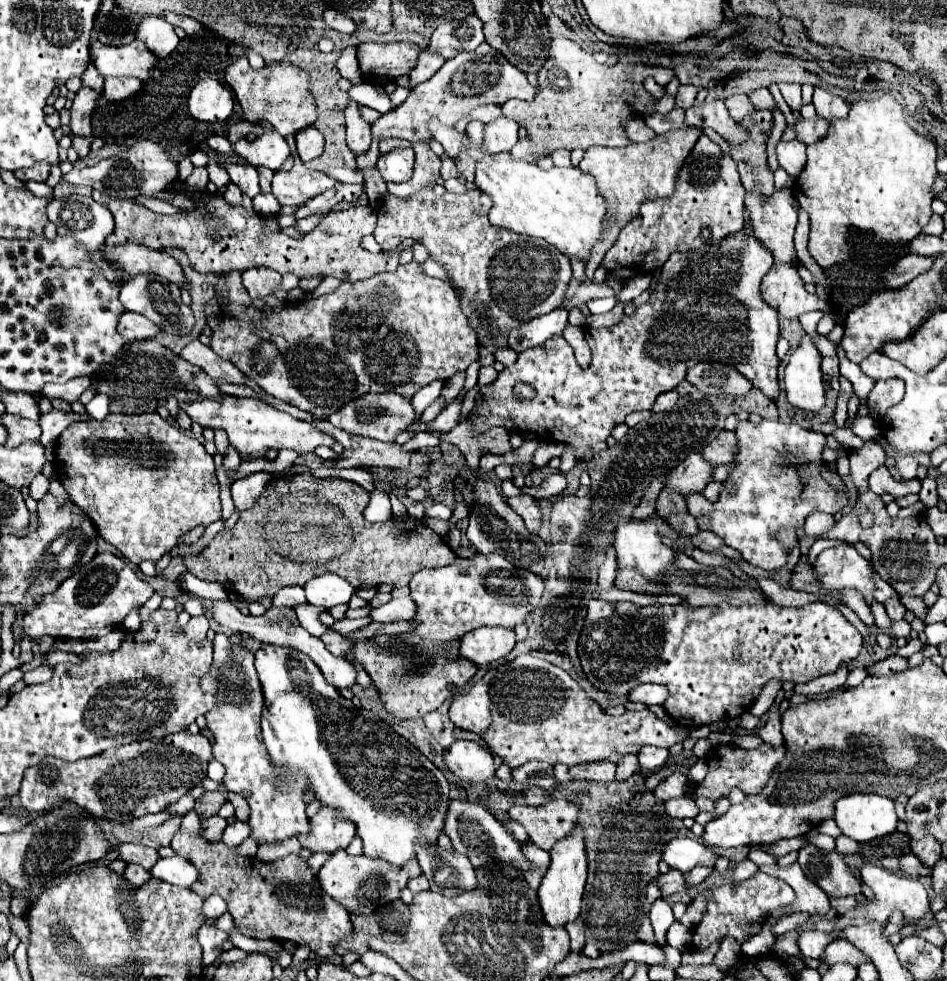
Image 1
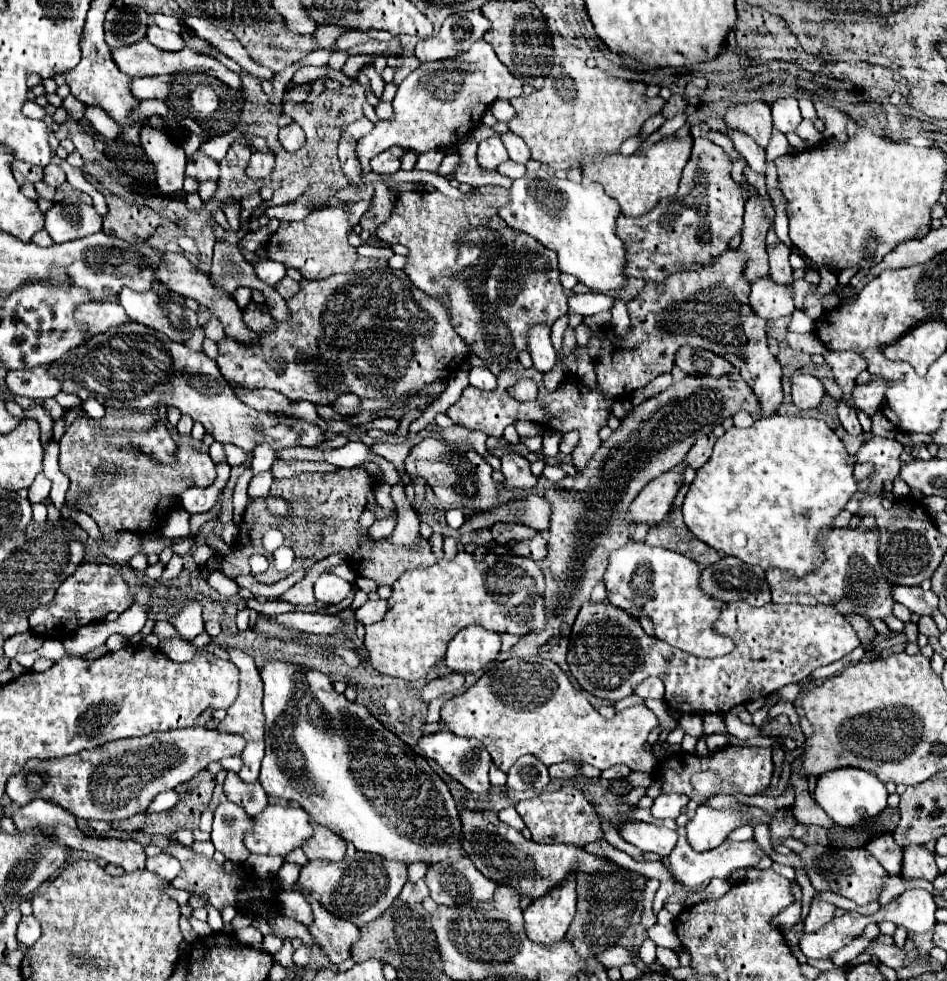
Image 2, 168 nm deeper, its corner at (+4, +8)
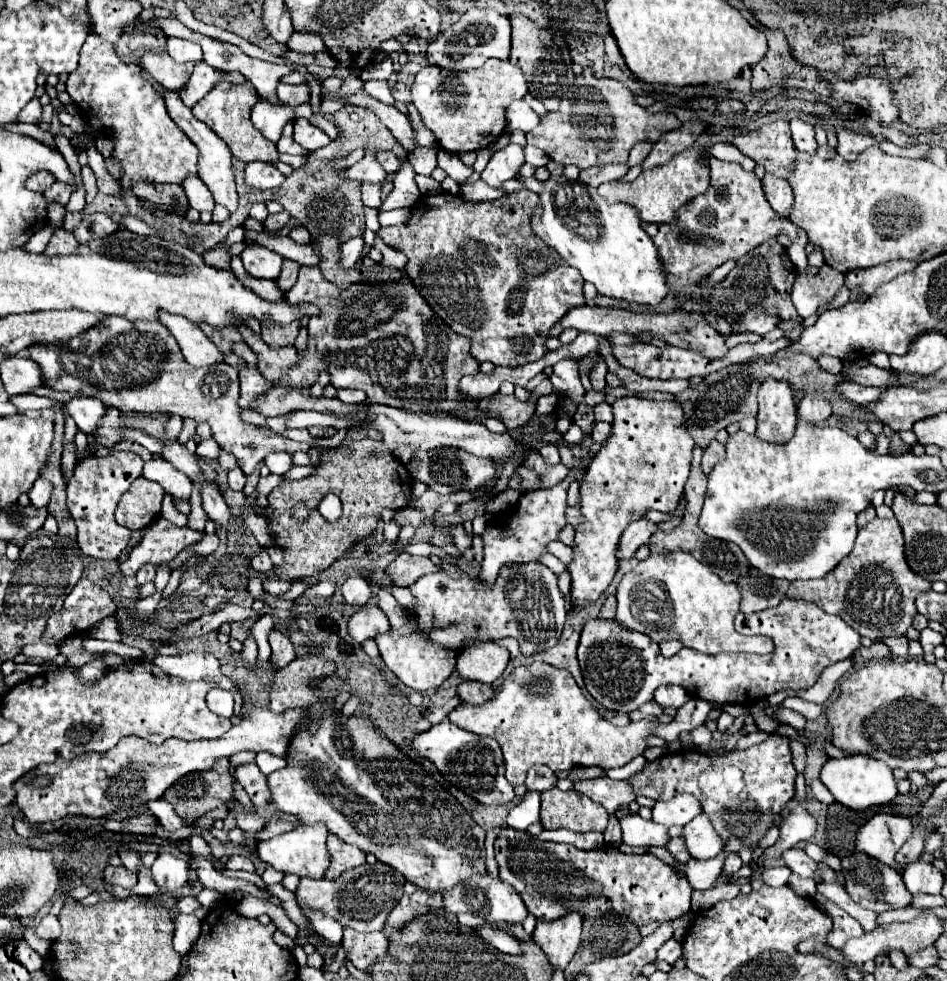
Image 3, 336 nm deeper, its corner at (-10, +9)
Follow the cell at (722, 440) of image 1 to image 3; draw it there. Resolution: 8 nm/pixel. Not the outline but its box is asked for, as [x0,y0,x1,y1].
[702,440,726,474]

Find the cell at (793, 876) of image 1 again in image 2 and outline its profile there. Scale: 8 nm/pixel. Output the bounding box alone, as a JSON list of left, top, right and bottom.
[804,893,836,933]

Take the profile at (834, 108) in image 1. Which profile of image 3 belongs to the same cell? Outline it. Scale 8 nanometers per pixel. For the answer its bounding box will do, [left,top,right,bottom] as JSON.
[836,130,878,160]

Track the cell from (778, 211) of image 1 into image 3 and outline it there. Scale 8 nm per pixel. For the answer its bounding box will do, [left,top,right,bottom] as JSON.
[792,266,845,318]

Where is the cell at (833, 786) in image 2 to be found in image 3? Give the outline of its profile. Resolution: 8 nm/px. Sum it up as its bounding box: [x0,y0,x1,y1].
[820,754,898,810]

